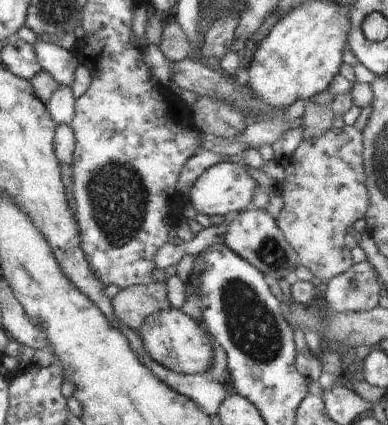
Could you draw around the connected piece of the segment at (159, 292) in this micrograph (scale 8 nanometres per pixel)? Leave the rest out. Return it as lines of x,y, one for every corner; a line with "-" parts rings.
157,281
120,289
110,300
119,321
136,332
148,315
172,307
167,299
165,284

